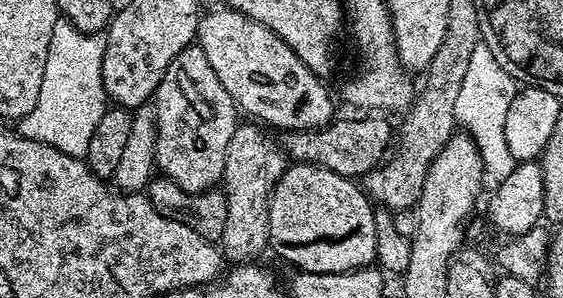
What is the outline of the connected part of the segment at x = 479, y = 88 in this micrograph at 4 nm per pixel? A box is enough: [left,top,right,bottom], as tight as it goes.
[454,48,518,178]

